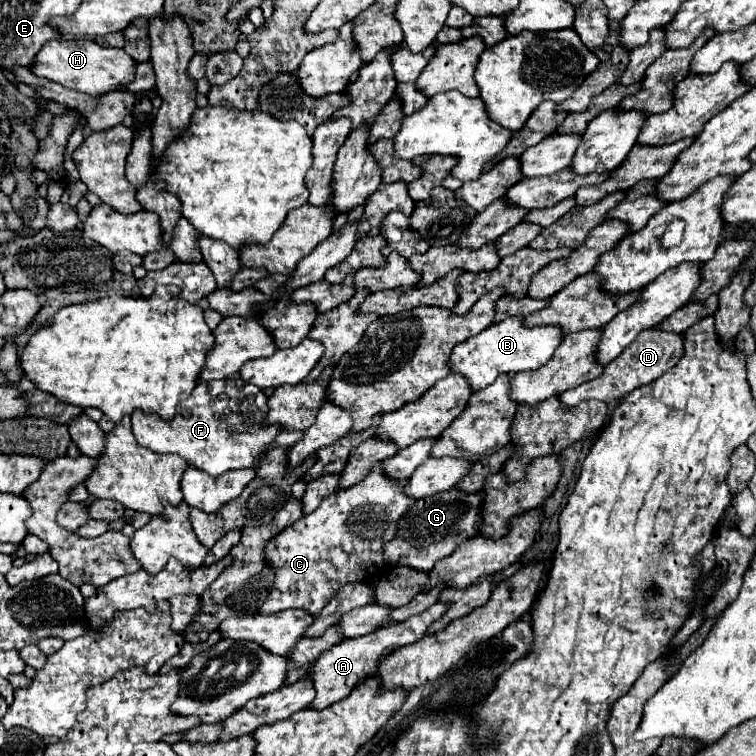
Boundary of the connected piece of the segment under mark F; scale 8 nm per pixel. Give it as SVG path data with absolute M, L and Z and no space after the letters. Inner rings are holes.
M235 373L219 381L215 379L215 381L199 383L193 389L193 393L179 403L177 413L171 421L163 421L157 415L145 415L141 409L135 409L131 415L131 429L141 447L151 449L153 453L175 453L183 457L189 465L193 467L197 465L197 469L217 477L231 469L245 469L245 467L257 465L263 459L263 451L281 433L281 429L261 429L261 417L265 417L265 405L267 405L267 397L263 395L263 391L251 383L245 383Z

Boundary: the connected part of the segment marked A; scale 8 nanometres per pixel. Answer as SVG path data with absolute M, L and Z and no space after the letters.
M435 603L427 611L423 611L419 615L413 615L411 619L407 619L403 623L397 623L397 625L391 625L391 627L379 627L373 633L361 635L361 637L355 637L355 639L343 639L341 643L337 643L333 647L329 647L327 651L323 651L317 657L317 661L311 665L311 669L307 671L307 677L311 679L313 687L317 689L317 695L315 695L315 699L313 699L313 703L309 707L311 709L325 709L325 707L341 701L343 697L347 697L347 693L351 693L357 683L365 681L365 677L375 673L377 663L385 655L393 653L395 649L399 649L403 645L411 645L417 639L421 639L425 635L427 627L437 617L441 617L441 613L445 613L445 609L447 609L447 605Z

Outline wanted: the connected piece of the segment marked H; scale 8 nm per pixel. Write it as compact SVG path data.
M59 37L47 41L45 47L41 47L41 51L35 55L35 61L29 65L29 69L37 77L45 77L63 87L83 91L89 95L101 95L111 89L117 89L119 85L129 85L135 79L135 65L137 63L123 49L101 47L93 39Z

